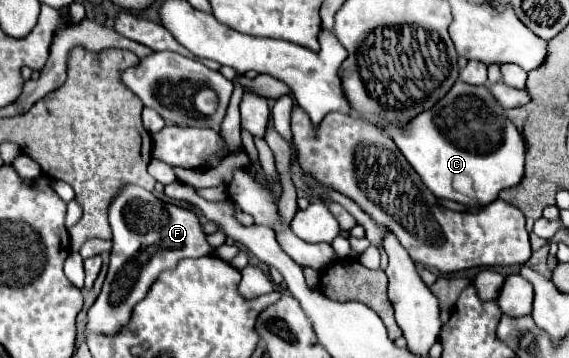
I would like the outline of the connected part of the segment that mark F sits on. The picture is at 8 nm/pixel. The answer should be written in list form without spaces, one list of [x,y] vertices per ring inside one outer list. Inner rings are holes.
[[[125,186],[109,206],[113,250],[101,294],[87,312],[85,336],[117,336],[131,318],[133,306],[145,298],[155,278],[183,258],[199,258],[211,252],[207,236],[193,210],[167,204],[139,186]]]

